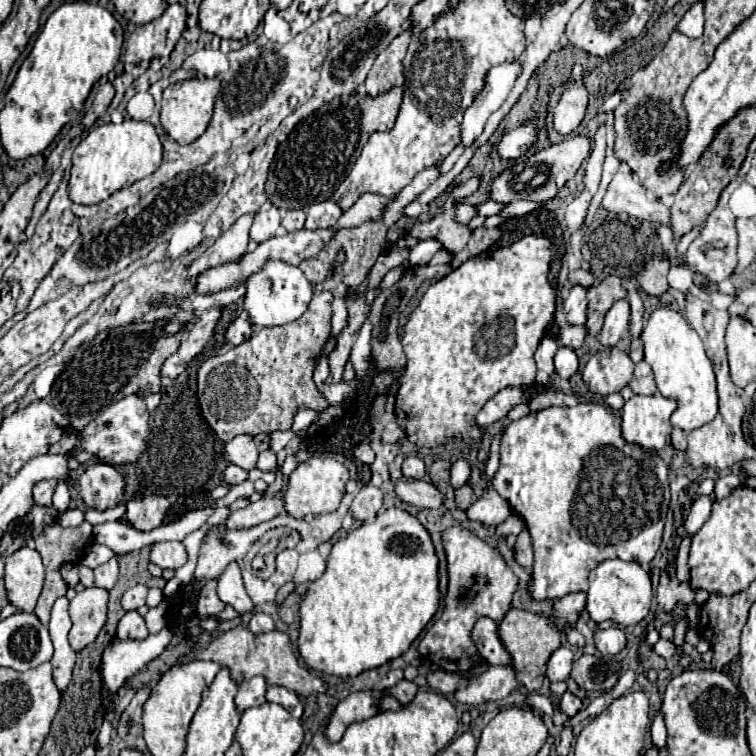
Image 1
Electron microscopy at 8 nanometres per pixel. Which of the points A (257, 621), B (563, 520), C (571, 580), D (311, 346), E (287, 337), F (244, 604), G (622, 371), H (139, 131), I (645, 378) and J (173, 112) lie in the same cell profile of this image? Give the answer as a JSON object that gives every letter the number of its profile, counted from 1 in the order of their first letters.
{"A":1,"B":2,"C":2,"D":3,"E":3,"F":4,"G":5,"H":6,"I":7,"J":8}

